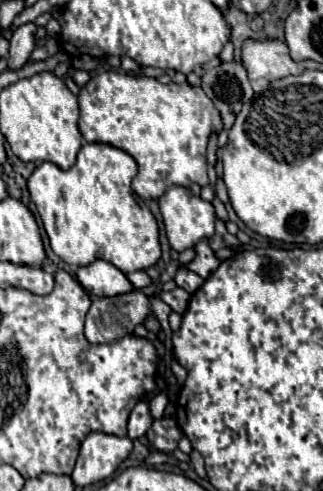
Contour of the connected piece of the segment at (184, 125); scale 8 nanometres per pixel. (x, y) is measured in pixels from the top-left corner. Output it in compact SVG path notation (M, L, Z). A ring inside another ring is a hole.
M106 71L100 75L94 75L78 95L80 101L80 133L86 141L94 143L108 143L114 147L120 147L128 151L136 163L138 163L138 175L132 181L134 193L144 199L160 199L168 187L182 185L188 187L190 183L198 183L200 187L208 185L208 163L206 163L206 145L210 141L212 133L222 131L222 121L218 109L212 105L212 99L202 91L202 87L192 87L190 83L168 83L162 85L156 79L150 77L130 77L124 73Z

